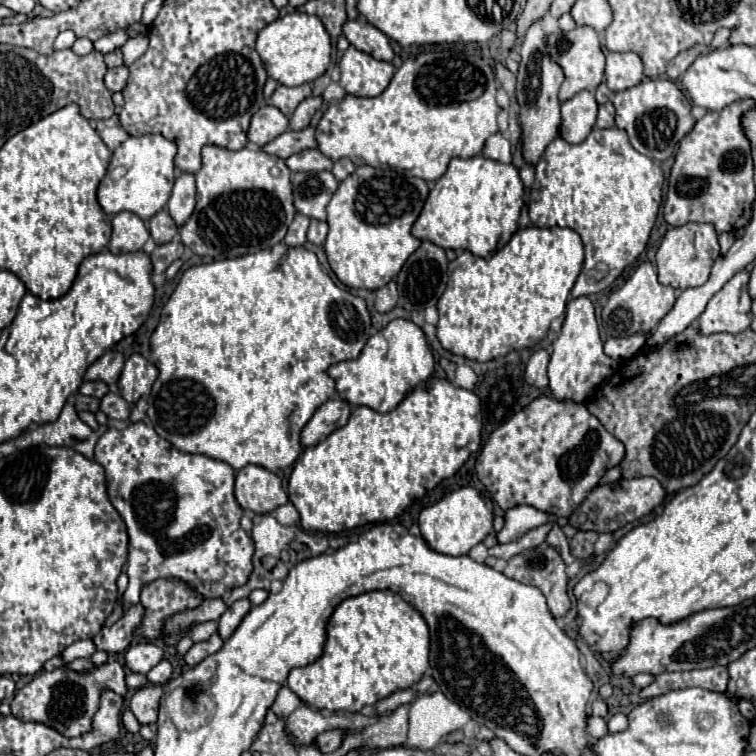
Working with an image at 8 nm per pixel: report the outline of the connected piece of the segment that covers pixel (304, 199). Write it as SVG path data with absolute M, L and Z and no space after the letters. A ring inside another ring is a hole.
M330 171L320 173L292 173L294 185L294 207L298 213L326 221L326 205L334 191L338 189L338 181Z

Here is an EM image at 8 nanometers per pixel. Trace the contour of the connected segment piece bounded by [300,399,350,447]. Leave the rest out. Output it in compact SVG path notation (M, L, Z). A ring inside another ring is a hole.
M330 399L330 401L326 401L312 415L312 419L304 425L302 435L300 435L300 443L304 447L312 447L312 445L320 443L334 429L340 429L342 425L346 425L348 417L350 417L350 405L346 401L342 401L342 399Z

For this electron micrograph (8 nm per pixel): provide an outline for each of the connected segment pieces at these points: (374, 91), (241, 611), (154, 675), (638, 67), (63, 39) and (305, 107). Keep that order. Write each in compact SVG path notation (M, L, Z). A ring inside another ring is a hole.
M348 47L340 59L340 85L350 95L376 97L380 95L394 75L394 67L378 61L368 53Z
M240 599L240 601L236 601L234 605L230 605L228 611L226 611L226 613L220 617L220 621L218 621L218 635L226 641L226 639L236 631L236 627L240 625L242 617L244 617L248 611L250 611L250 601L248 601L248 599Z
M162 659L156 667L152 667L148 671L146 677L154 685L166 685L170 681L170 677L172 677L172 665L170 665L170 661L168 659Z
M602 45L602 53L606 55L606 85L614 91L628 89L638 85L644 79L644 65L636 53L610 53Z
M62 31L54 41L54 49L68 49L74 41L76 41L76 35L72 31Z
M310 95L310 97L306 97L298 107L296 107L296 111L294 111L294 115L290 117L290 127L294 129L294 131L298 131L298 129L304 129L304 127L308 127L308 123L310 123L310 119L312 119L312 115L320 109L324 105L324 99L322 99L322 95L318 95L318 97L314 97L314 95Z

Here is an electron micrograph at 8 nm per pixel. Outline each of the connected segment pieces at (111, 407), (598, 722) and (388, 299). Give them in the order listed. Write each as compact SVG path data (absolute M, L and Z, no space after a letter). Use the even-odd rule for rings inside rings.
M112 389L108 391L102 399L100 399L100 409L102 413L106 413L106 417L110 419L120 419L120 421L128 421L130 415L130 405Z
M588 715L586 719L586 731L592 739L600 739L608 733L608 727L606 727L606 721L602 717L594 717L594 715Z
M390 281L388 285L384 285L384 287L380 287L380 289L376 291L376 303L374 303L374 307L376 307L376 311L380 311L380 313L388 313L390 309L394 309L396 301L398 301L396 283Z

